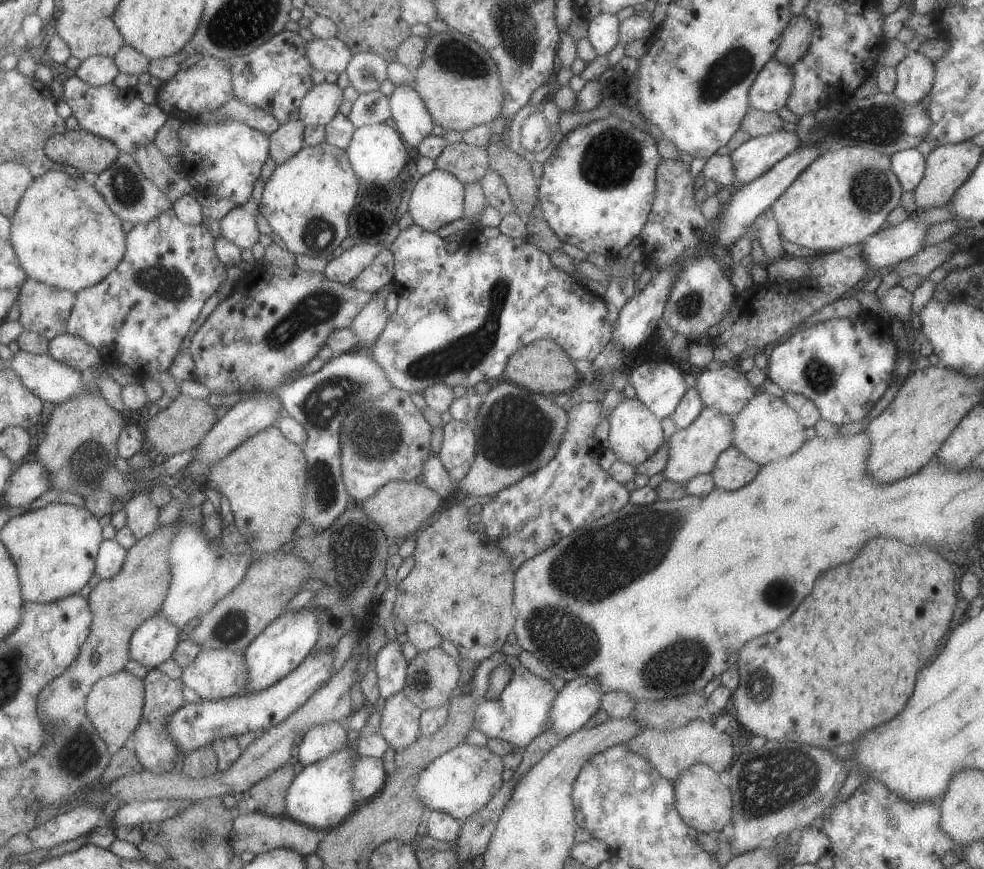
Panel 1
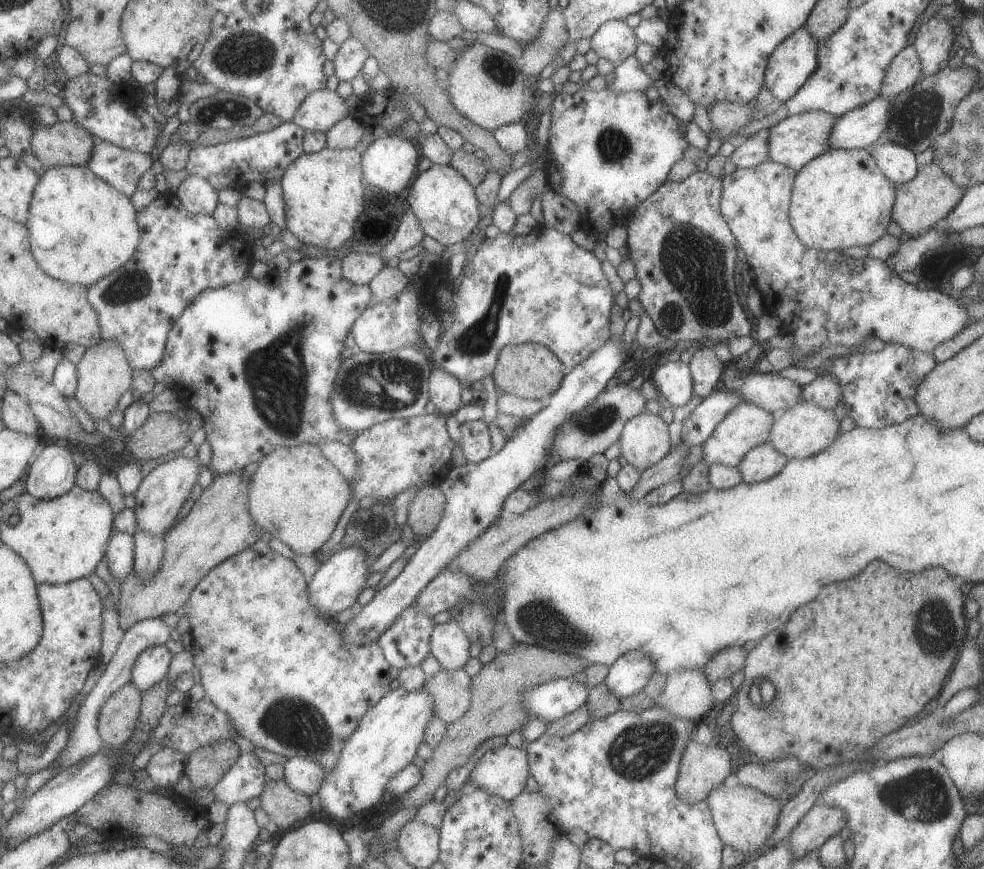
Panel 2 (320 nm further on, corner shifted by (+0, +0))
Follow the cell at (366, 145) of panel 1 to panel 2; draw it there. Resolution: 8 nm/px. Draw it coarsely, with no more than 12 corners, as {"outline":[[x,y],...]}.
{"outline":[[384,133],[362,155],[366,183],[405,194],[419,176],[416,144]]}

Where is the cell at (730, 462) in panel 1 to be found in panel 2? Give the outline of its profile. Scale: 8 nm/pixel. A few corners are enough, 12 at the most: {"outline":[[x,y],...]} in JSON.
{"outline":[[771,443],[755,445],[736,466],[743,483],[783,470],[786,456]]}

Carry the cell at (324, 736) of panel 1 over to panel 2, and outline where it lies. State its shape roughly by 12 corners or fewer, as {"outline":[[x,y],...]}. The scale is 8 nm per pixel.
{"outline":[[311,759],[283,764],[287,784],[297,792],[319,794],[326,770]]}

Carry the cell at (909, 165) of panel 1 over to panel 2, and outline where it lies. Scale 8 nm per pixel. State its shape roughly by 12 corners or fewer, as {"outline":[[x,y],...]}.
{"outline":[[885,141],[869,154],[895,186],[916,175],[915,154]]}

